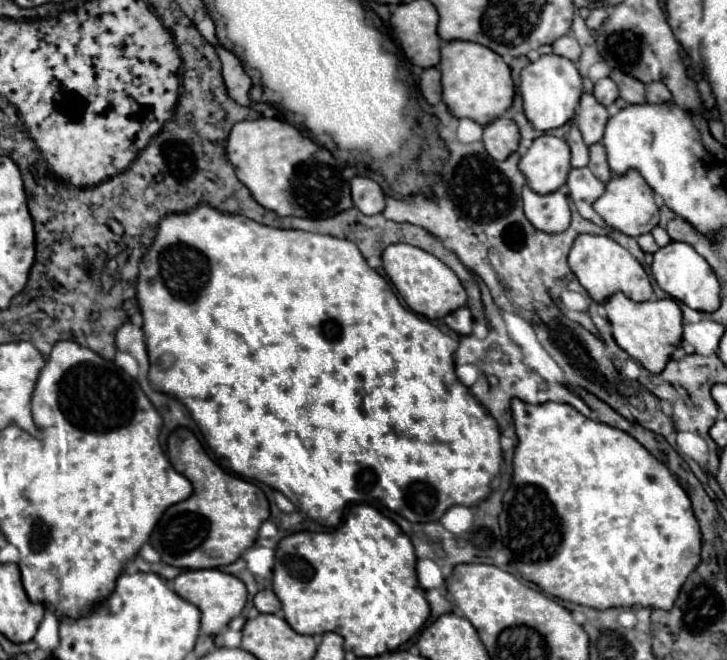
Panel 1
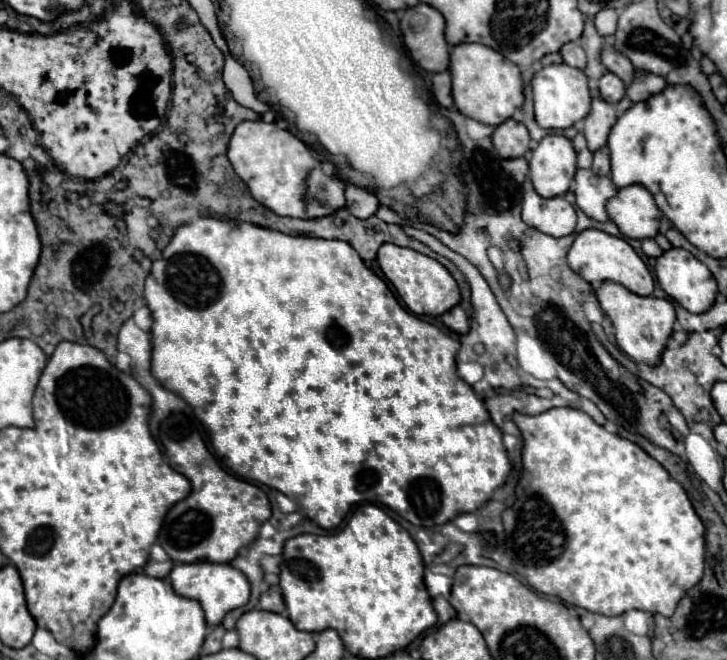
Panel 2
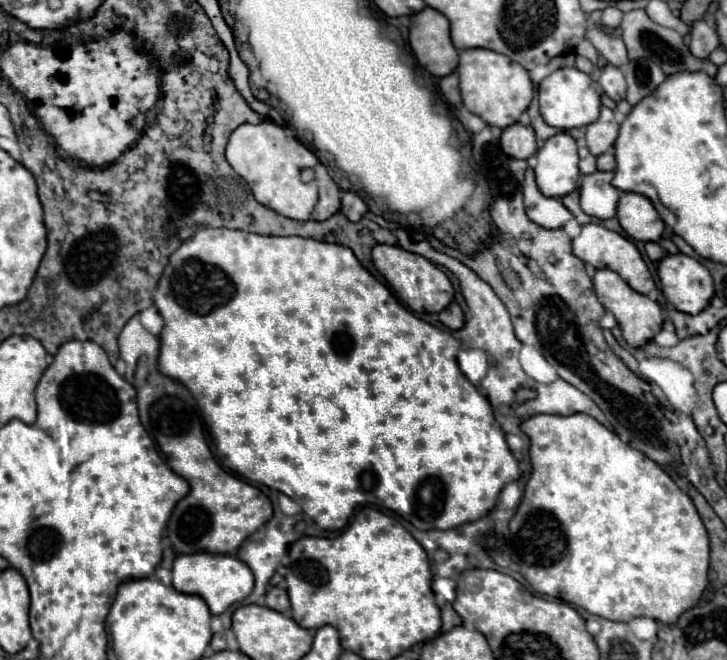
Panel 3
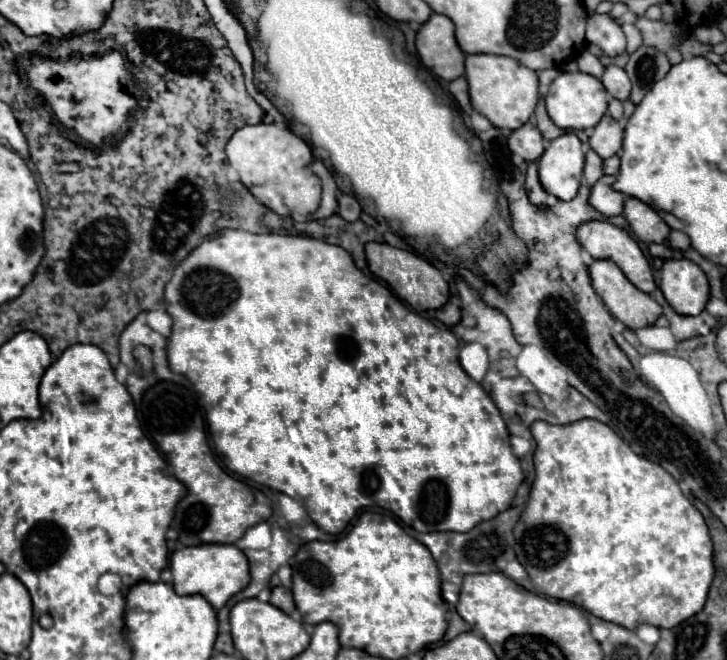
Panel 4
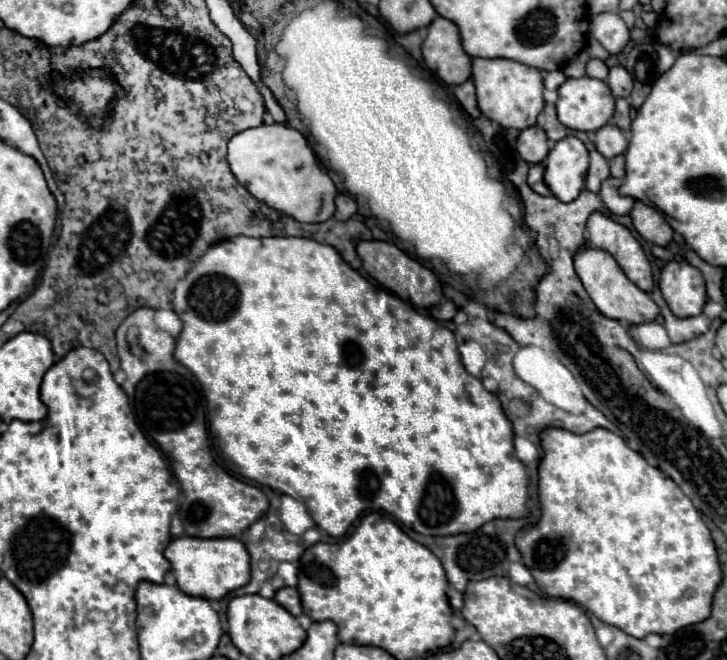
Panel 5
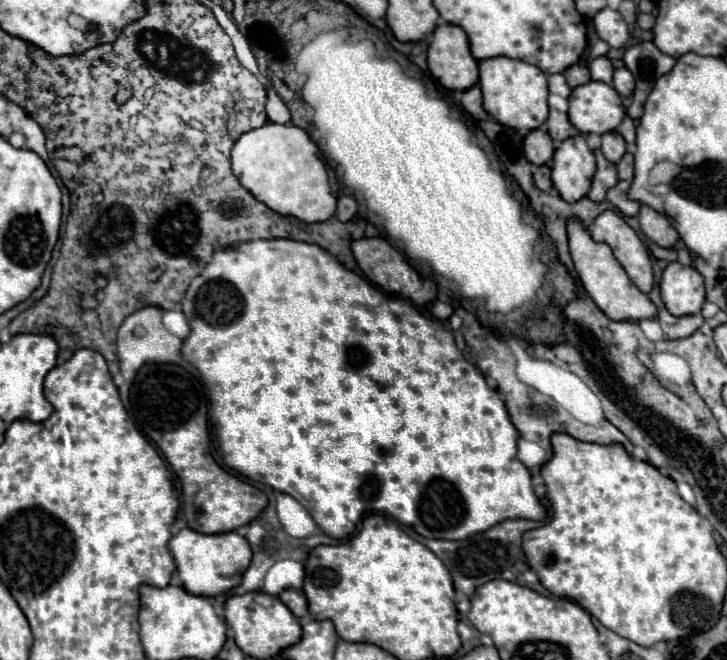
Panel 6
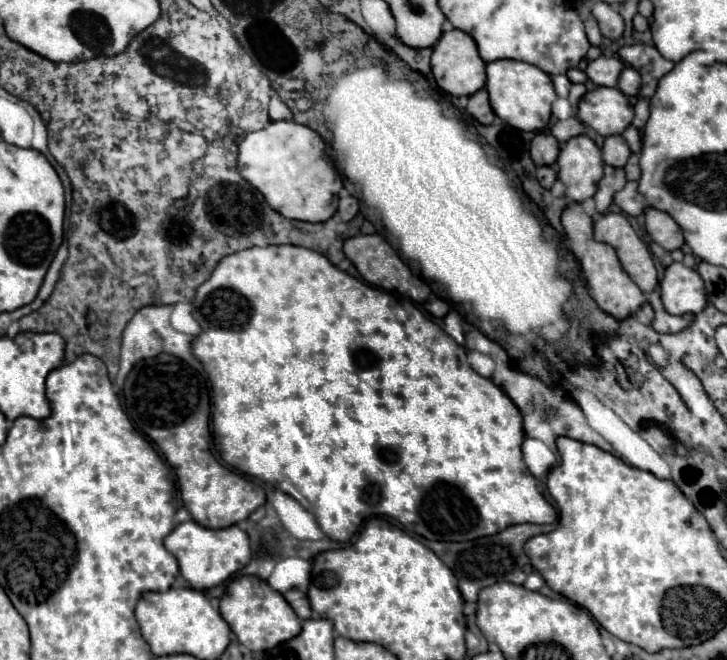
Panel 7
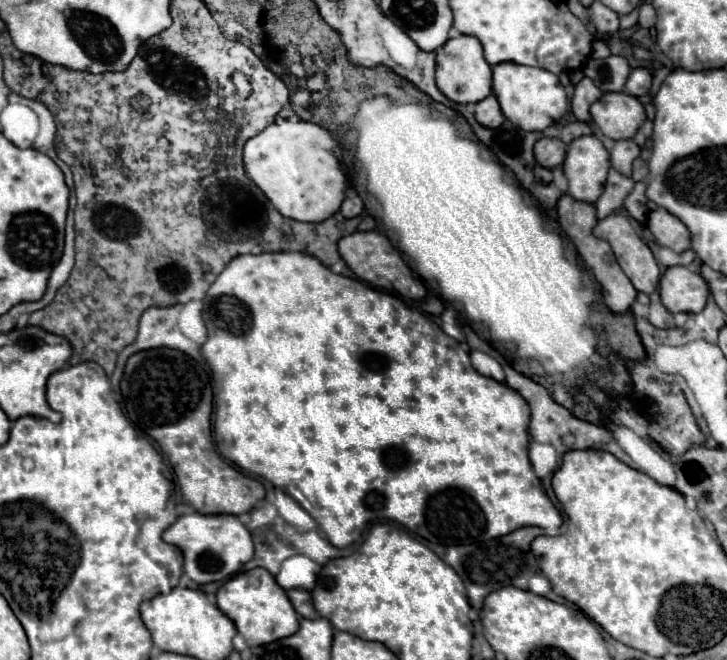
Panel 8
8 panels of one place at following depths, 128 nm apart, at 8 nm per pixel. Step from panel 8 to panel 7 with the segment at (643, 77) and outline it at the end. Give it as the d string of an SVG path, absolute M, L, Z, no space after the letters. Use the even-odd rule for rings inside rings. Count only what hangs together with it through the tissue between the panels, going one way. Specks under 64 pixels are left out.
M626 66L618 78L618 90L626 96L636 96L640 86L642 86L642 80L640 80L638 72L634 72L634 68Z

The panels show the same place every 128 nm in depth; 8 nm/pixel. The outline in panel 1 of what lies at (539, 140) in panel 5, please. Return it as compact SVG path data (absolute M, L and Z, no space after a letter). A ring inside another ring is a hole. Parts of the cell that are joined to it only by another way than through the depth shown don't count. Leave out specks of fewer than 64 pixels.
M496 118L488 126L484 126L482 142L486 152L494 160L506 160L520 142L520 132L518 126L510 118Z

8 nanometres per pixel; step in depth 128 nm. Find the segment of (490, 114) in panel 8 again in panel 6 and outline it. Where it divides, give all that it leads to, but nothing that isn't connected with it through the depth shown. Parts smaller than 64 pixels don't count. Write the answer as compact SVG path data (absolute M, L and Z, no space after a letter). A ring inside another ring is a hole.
M472 86L472 88L464 90L460 102L462 102L464 110L466 110L472 118L476 118L476 120L484 120L484 118L488 116L488 114L484 112L484 108L482 108L482 92L480 92L478 86Z

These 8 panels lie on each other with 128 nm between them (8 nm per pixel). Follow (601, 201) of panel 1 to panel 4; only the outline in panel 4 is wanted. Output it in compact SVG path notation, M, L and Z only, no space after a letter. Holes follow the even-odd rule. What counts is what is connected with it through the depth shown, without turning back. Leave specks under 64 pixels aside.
M626 198L624 202L624 218L628 220L634 236L642 242L664 242L670 234L666 222L642 200Z

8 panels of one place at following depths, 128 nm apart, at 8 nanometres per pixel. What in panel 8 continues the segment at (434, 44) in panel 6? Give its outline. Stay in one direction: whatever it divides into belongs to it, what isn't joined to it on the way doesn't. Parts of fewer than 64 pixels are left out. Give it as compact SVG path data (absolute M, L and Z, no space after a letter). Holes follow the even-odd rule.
M462 34L458 38L450 38L442 48L436 50L436 86L446 98L458 104L484 100L492 92L492 68L484 60L478 38Z

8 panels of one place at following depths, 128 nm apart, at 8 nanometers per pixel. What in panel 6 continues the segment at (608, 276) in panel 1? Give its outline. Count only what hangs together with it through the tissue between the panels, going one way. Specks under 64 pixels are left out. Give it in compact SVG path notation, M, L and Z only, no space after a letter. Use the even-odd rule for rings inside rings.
M602 212L592 222L588 232L596 242L606 242L612 248L614 256L618 258L630 280L638 286L638 290L642 290L644 294L652 290L654 276L650 256L636 232L616 212Z

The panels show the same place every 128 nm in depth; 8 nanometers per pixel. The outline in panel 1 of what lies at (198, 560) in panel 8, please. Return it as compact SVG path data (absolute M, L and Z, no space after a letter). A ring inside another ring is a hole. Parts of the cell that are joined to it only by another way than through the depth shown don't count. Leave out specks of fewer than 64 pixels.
M188 570L178 578L174 578L174 590L178 596L200 608L202 612L200 630L210 636L216 636L232 618L240 616L248 596L242 580L238 580L232 574L224 574L220 570Z

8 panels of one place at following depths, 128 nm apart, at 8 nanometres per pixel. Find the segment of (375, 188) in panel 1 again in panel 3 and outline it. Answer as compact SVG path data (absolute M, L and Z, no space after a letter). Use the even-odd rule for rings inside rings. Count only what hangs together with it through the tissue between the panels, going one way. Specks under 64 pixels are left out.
M342 192L342 208L340 208L340 212L348 220L358 222L366 214L366 210L368 210L368 206L366 206L366 202L358 194L354 194L354 192Z

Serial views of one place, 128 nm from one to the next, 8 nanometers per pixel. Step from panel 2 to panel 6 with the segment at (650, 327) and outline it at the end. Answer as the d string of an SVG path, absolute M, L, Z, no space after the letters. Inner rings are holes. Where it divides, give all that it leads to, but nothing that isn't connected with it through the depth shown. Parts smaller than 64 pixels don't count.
M572 218L568 222L568 238L570 238L570 254L574 260L574 268L582 280L586 294L596 302L596 306L610 320L634 320L634 322L638 322L638 320L656 316L656 308L654 308L652 300L630 282L628 274L624 272L620 262L614 258L610 246L594 242L592 236L588 234L588 230L576 218Z

